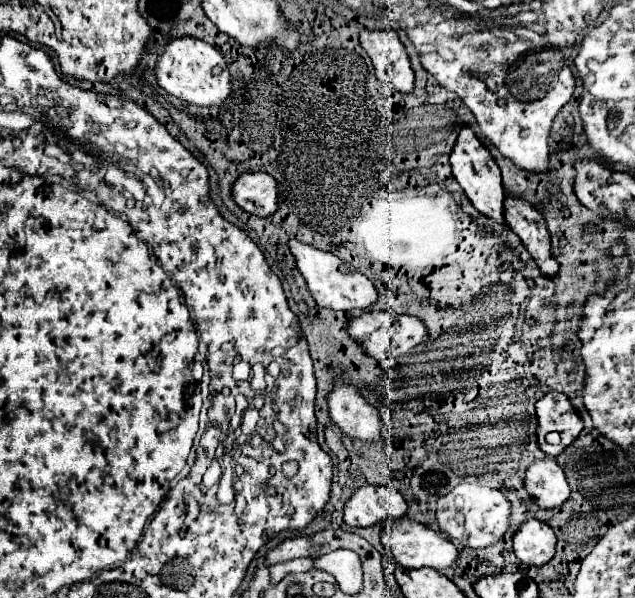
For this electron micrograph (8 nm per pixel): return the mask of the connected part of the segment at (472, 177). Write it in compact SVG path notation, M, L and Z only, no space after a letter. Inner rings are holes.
M462 128L456 144L454 144L454 150L450 154L450 164L452 164L452 174L454 178L458 180L458 184L462 186L462 190L466 192L468 200L472 202L472 206L488 216L490 220L498 222L498 224L504 224L506 226L506 220L504 220L504 200L506 200L506 194L502 190L502 178L500 178L500 168L496 166L494 158L490 156L490 152L484 148L484 144L474 136L474 132L470 128Z

